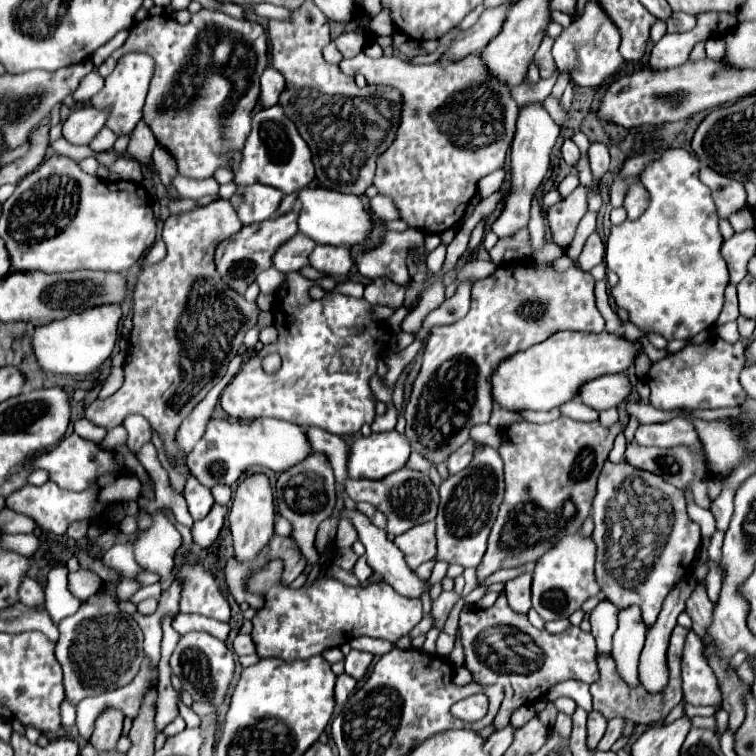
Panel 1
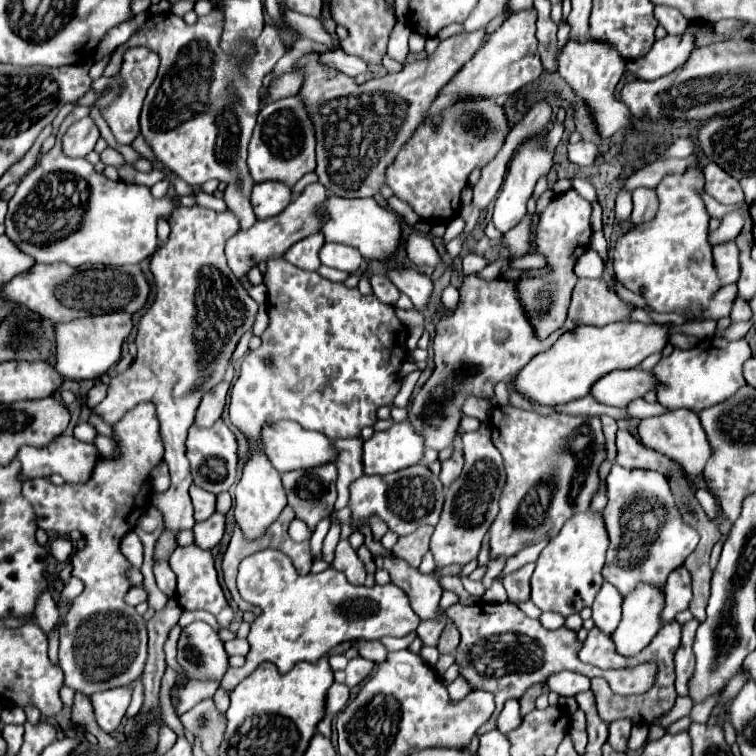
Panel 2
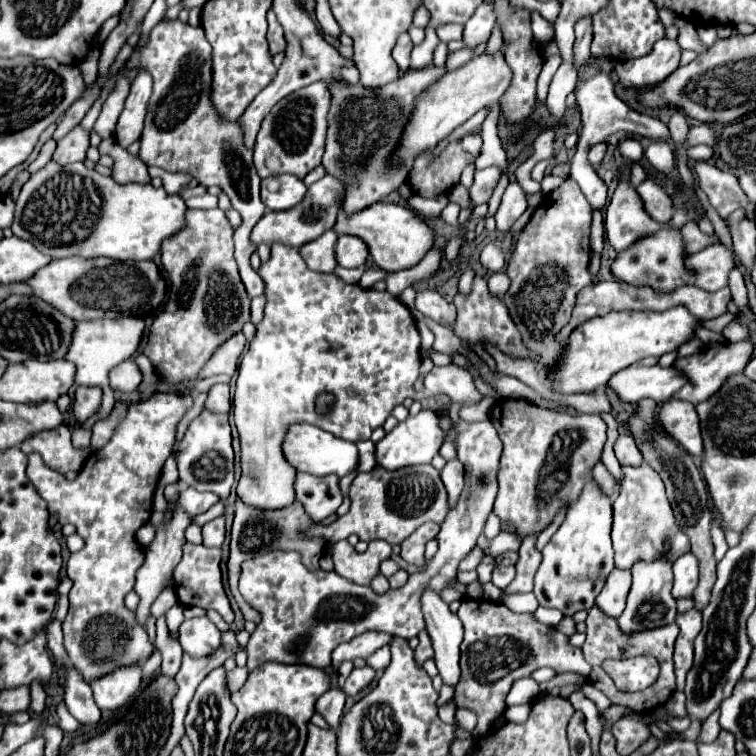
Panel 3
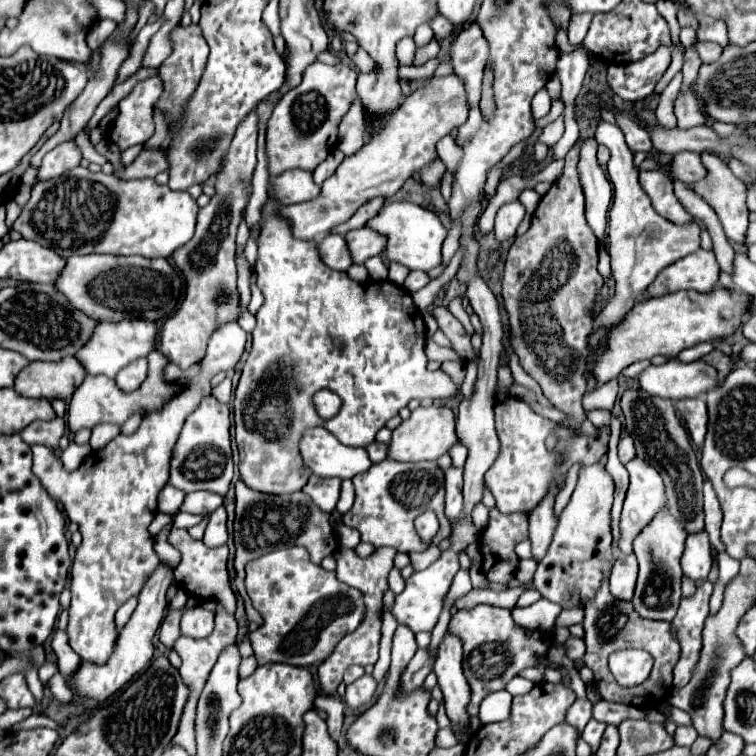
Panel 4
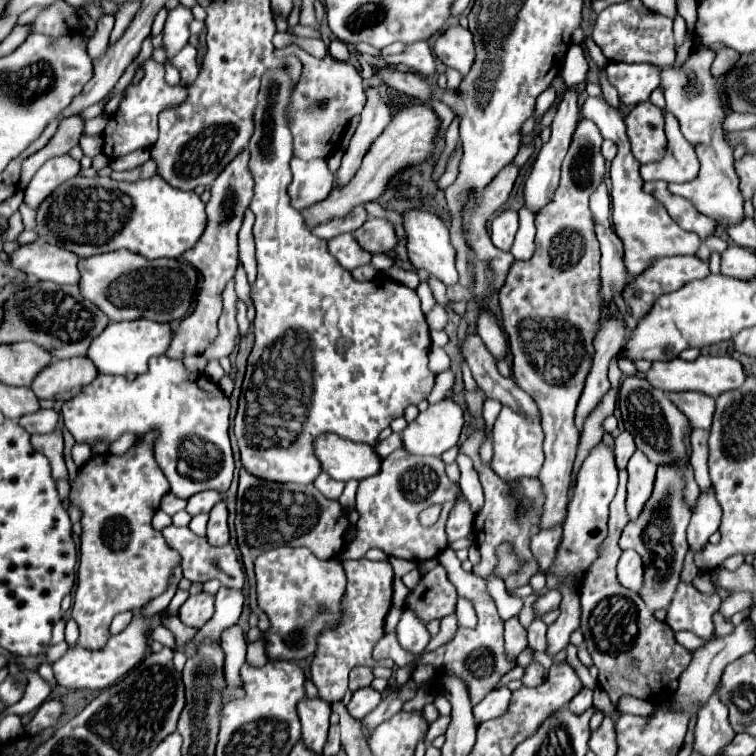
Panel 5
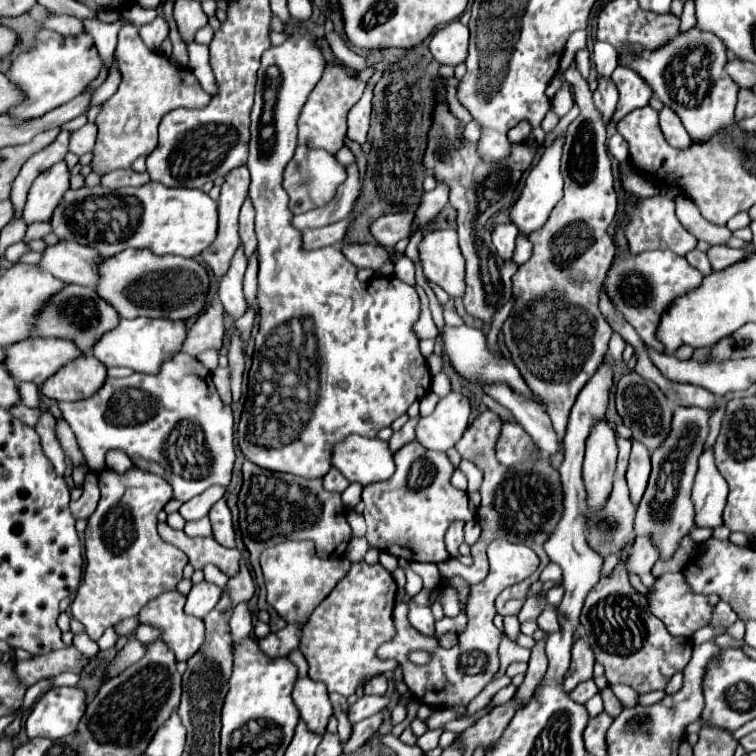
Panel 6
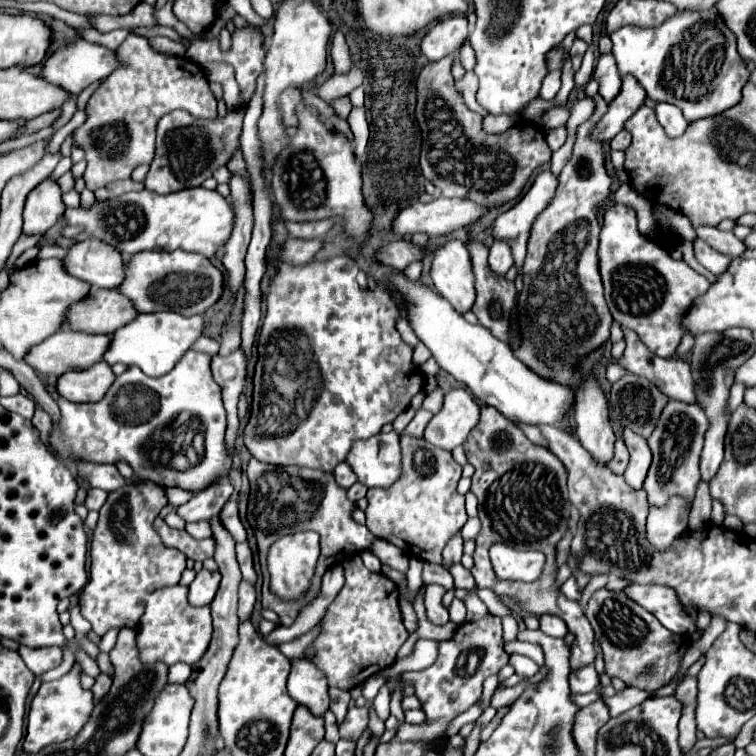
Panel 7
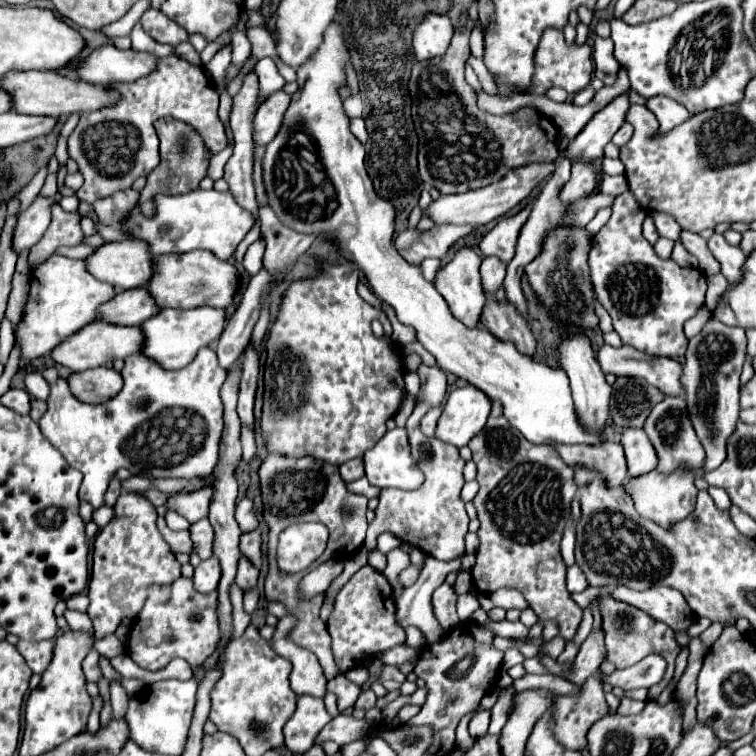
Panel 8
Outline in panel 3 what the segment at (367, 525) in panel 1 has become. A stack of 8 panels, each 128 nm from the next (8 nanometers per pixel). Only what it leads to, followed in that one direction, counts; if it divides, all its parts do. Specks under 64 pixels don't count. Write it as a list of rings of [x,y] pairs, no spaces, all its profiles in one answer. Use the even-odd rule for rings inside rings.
[[[476,546],[462,562],[460,562],[460,566],[458,566],[458,572],[462,572],[462,570],[474,570],[476,566],[478,566],[478,562],[482,560],[482,556],[484,556],[484,552]],[[424,592],[420,598],[426,630],[434,644],[434,660],[442,680],[450,686],[456,686],[460,678],[460,644],[462,644],[462,624],[460,618],[450,612],[448,604],[440,598],[438,592]]]

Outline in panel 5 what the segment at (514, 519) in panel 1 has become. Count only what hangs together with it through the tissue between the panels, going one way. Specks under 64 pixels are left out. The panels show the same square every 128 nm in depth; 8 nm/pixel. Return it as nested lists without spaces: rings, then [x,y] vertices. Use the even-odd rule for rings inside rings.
[[[502,406],[492,434],[494,434],[494,460],[490,466],[496,474],[502,476],[504,482],[516,482],[518,478],[538,478],[538,472],[544,462],[542,428],[538,418],[528,418],[524,414],[516,414],[508,406]]]

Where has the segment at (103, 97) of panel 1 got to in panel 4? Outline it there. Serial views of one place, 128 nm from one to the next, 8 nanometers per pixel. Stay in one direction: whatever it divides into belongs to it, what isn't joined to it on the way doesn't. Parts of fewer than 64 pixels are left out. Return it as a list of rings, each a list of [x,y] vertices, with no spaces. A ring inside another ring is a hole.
[[[150,76],[140,82],[120,104],[120,114],[108,134],[120,150],[134,144],[144,144],[154,134],[154,102],[160,98],[162,82],[158,76]]]

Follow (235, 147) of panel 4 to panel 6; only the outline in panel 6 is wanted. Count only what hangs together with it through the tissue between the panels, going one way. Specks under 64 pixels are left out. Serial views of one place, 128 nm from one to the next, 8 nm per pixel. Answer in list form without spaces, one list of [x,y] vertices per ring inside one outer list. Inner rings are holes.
[[[242,164],[224,176],[222,192],[218,198],[218,236],[216,240],[200,254],[202,262],[214,272],[214,278],[220,282],[224,272],[228,272],[228,264],[240,246],[238,238],[238,212],[242,202],[248,196],[248,168]],[[214,294],[208,310],[196,318],[196,322],[188,328],[188,336],[182,344],[182,352],[190,356],[198,356],[208,348],[220,348],[224,340],[224,306],[218,294]]]

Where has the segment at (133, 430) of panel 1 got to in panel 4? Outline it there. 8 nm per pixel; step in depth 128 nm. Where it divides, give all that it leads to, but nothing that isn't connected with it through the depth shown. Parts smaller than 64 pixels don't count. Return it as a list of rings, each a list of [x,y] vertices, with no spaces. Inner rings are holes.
[[[226,324],[216,330],[208,342],[206,356],[200,362],[200,372],[190,380],[190,386],[166,400],[160,410],[148,412],[134,434],[120,434],[102,450],[90,452],[86,458],[88,462],[74,472],[68,472],[48,448],[38,444],[32,446],[34,476],[52,500],[64,506],[68,520],[76,522],[82,534],[82,544],[76,550],[70,570],[72,604],[66,628],[70,646],[82,660],[92,660],[92,664],[108,662],[112,648],[116,648],[116,610],[130,596],[138,596],[146,576],[160,564],[148,526],[158,512],[158,492],[168,482],[172,448],[184,420],[198,408],[200,400],[210,394],[210,380],[218,372],[234,370],[244,354],[244,344],[246,332],[238,324]]]

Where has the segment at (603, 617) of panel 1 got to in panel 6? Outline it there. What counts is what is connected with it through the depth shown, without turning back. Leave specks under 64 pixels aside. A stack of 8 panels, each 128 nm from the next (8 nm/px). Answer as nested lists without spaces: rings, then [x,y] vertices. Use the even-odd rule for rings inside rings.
[[[640,536],[634,540],[628,556],[624,558],[624,566],[628,568],[628,574],[640,576],[640,582],[644,586],[652,586],[656,582],[656,578],[652,576],[652,566],[656,558],[658,558],[658,550],[652,544],[652,540],[648,536]]]

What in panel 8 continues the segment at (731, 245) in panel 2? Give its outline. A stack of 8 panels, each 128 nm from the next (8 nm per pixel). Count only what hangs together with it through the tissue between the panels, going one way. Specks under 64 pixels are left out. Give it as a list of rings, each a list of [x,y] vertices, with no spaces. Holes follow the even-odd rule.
[[[632,192],[620,194],[612,204],[612,216],[594,236],[590,250],[590,276],[598,302],[608,310],[614,330],[624,344],[652,356],[682,358],[688,348],[684,322],[704,306],[706,276],[698,268],[682,268],[674,260],[662,260],[642,236],[646,210],[636,204]]]

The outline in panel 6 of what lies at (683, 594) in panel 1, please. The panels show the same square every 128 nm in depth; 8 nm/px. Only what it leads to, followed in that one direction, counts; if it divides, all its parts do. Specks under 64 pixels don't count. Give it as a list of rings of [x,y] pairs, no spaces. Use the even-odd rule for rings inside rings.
[[[712,450],[700,456],[700,468],[692,488],[692,502],[696,510],[696,528],[718,528],[722,526],[722,512],[728,496],[726,480],[716,470]]]

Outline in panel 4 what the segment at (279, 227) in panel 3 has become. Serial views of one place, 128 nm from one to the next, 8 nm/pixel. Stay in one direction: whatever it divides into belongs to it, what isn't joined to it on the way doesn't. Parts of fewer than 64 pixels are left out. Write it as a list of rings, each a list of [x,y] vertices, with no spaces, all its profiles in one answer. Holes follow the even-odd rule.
[[[450,74],[442,78],[428,78],[422,88],[414,90],[400,104],[382,132],[378,132],[366,146],[362,146],[360,152],[346,158],[336,168],[336,172],[324,180],[316,200],[280,206],[278,216],[284,216],[284,220],[290,222],[292,236],[298,240],[316,240],[316,236],[322,236],[334,226],[346,222],[358,210],[358,206],[370,198],[394,196],[414,172],[420,172],[424,184],[438,188],[446,166],[438,160],[436,142],[450,134],[454,128],[462,126],[468,118],[468,112],[470,104],[466,100],[466,86],[460,76]]]

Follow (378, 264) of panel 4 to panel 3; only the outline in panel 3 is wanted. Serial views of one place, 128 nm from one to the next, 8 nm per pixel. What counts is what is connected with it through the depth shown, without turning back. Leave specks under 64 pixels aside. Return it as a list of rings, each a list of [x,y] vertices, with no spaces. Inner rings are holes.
[[[365,264],[359,268],[354,268],[354,270],[346,270],[346,268],[340,268],[340,266],[338,266],[338,268],[334,270],[334,274],[342,276],[342,280],[344,280],[344,282],[358,282],[358,280],[360,280],[360,276],[362,276],[366,269],[367,266]]]

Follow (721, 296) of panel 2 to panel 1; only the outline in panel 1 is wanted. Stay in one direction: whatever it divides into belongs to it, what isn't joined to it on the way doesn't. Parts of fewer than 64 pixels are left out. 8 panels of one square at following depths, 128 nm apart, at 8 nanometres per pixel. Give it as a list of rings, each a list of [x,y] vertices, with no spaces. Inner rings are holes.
[[[728,286],[726,288],[726,302],[724,302],[724,308],[722,308],[722,314],[718,318],[718,324],[726,324],[726,322],[732,322],[738,318],[738,298],[736,298],[736,286]]]

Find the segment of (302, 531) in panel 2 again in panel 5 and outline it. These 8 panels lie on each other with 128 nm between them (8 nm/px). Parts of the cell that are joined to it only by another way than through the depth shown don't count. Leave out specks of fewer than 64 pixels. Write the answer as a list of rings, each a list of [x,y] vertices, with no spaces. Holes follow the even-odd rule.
[[[404,448],[394,450],[386,460],[382,460],[382,468],[376,476],[358,482],[358,532],[356,538],[342,550],[340,558],[362,558],[368,548],[380,548],[386,556],[398,556],[414,562],[438,556],[448,546],[444,526],[448,512],[454,506],[456,494],[456,484],[446,476],[444,462],[440,458],[404,454]],[[432,504],[440,504],[442,514],[434,526],[422,528],[418,524],[418,514]]]

